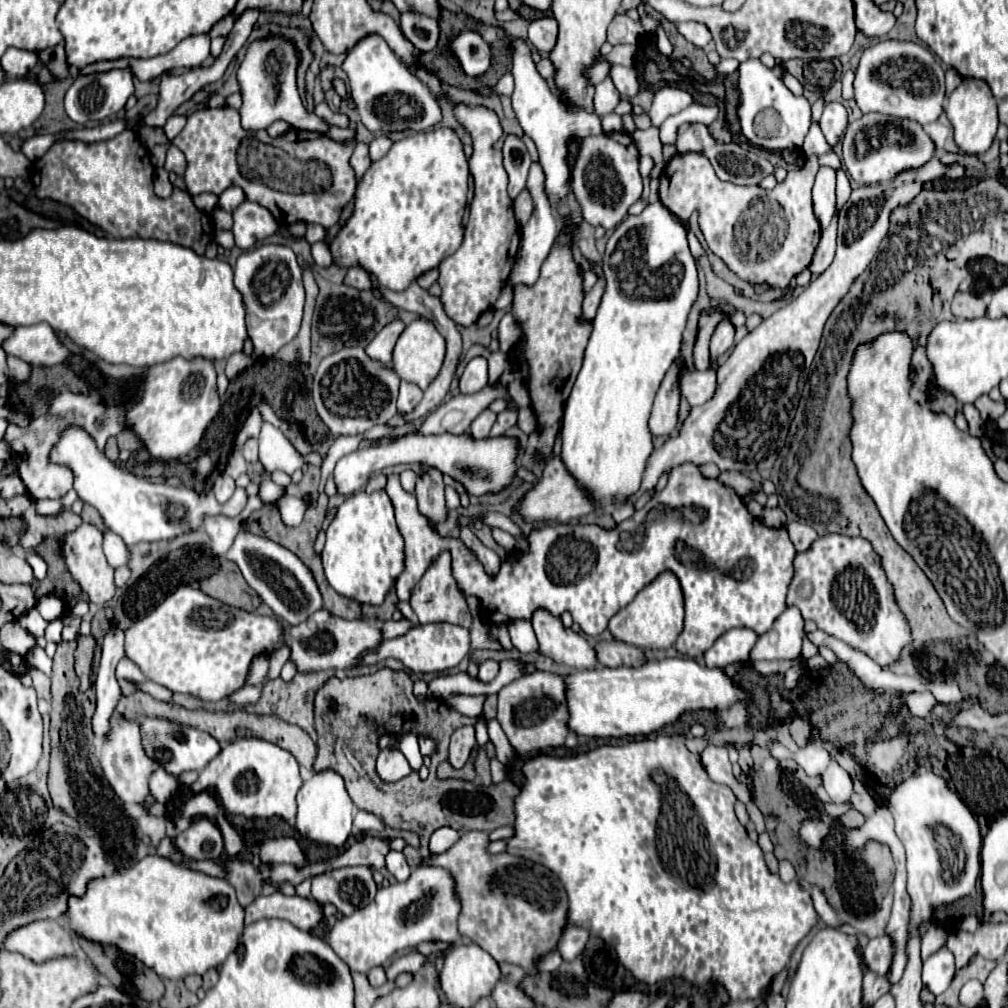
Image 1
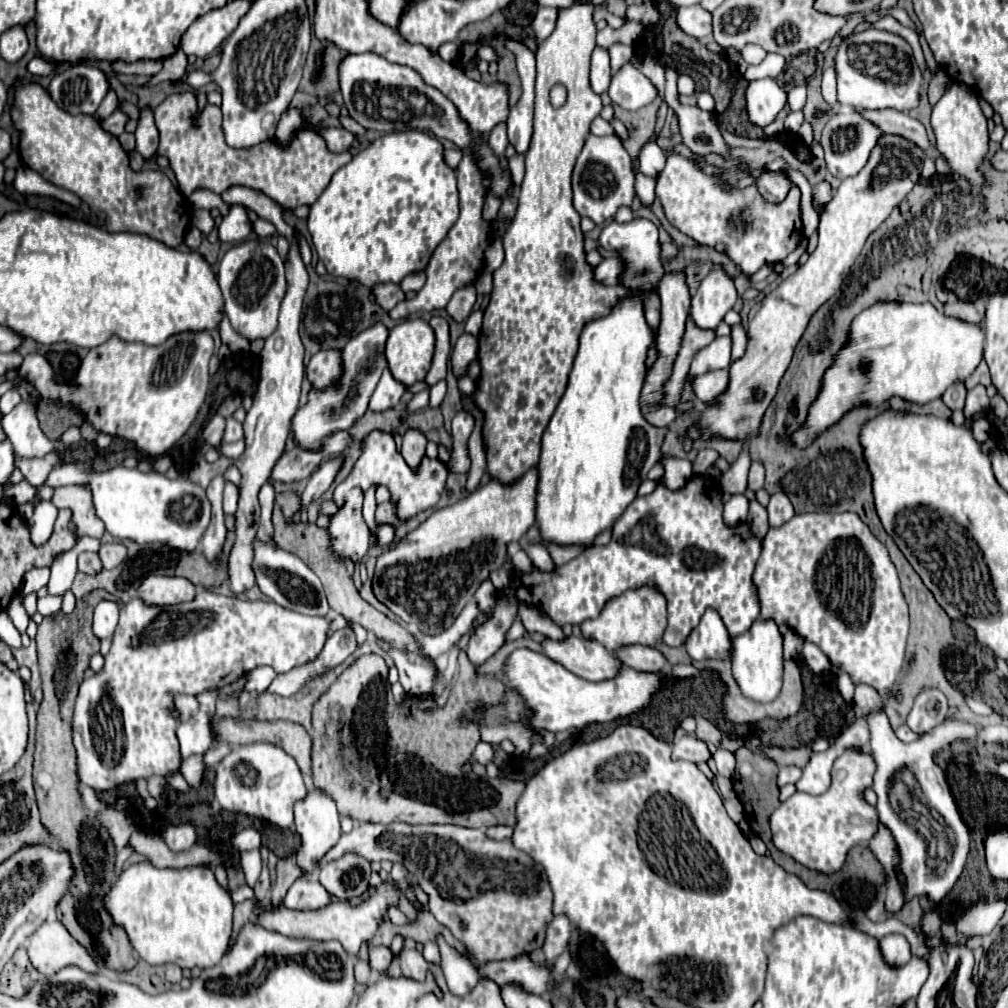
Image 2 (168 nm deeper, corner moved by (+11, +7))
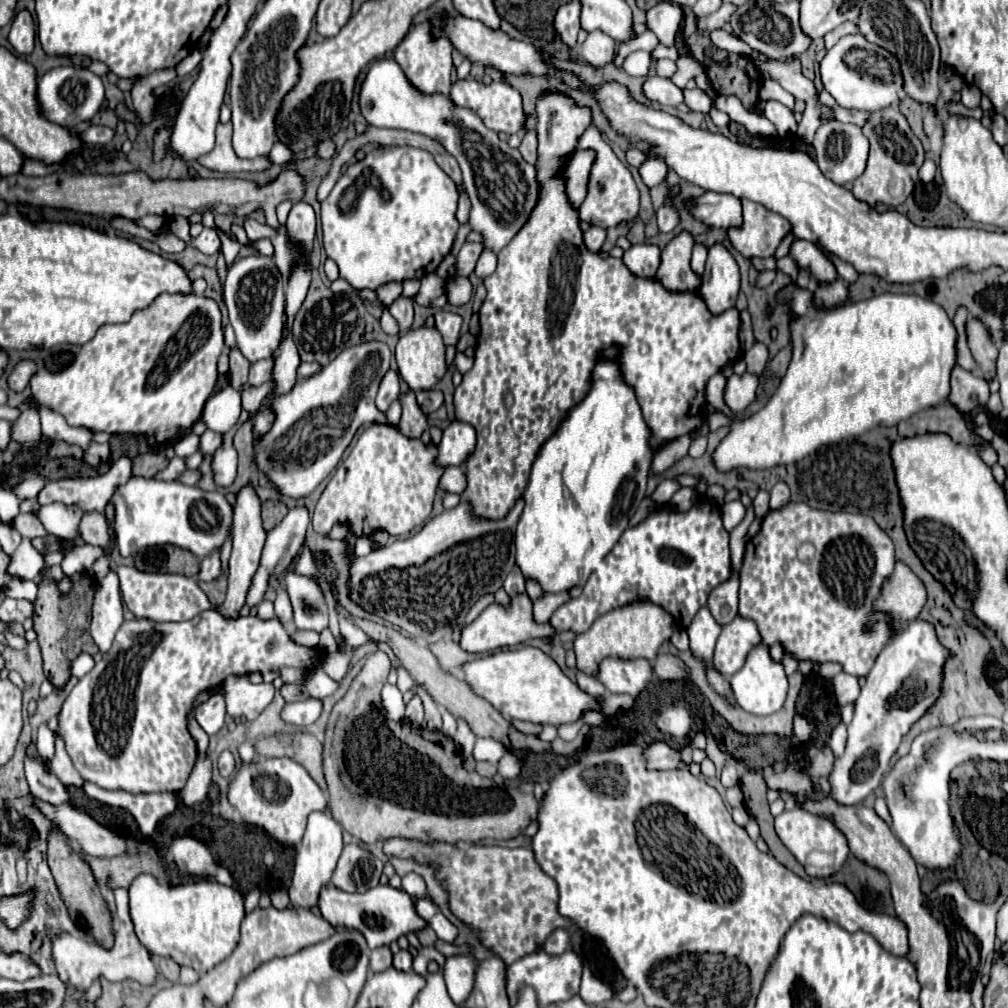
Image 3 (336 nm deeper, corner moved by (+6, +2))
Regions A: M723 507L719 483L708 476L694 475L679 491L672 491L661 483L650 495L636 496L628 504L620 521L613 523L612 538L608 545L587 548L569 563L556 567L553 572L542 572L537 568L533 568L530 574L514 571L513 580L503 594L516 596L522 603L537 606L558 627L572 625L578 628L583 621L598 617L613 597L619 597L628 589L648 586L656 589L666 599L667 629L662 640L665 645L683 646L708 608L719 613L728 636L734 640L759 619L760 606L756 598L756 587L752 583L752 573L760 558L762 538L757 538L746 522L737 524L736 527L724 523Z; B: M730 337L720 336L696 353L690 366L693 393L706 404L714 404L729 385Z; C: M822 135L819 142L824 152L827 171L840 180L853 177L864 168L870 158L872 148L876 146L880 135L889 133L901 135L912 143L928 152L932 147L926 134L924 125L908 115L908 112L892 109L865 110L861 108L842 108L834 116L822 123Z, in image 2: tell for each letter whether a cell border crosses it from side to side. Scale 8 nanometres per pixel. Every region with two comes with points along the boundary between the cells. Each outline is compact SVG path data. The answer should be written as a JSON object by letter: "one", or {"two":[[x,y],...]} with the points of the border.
{"A":"one","B":{"two":[[728,368],[717,368],[696,375],[693,378]]},"C":{"two":[[854,109],[869,120],[883,132]]}}

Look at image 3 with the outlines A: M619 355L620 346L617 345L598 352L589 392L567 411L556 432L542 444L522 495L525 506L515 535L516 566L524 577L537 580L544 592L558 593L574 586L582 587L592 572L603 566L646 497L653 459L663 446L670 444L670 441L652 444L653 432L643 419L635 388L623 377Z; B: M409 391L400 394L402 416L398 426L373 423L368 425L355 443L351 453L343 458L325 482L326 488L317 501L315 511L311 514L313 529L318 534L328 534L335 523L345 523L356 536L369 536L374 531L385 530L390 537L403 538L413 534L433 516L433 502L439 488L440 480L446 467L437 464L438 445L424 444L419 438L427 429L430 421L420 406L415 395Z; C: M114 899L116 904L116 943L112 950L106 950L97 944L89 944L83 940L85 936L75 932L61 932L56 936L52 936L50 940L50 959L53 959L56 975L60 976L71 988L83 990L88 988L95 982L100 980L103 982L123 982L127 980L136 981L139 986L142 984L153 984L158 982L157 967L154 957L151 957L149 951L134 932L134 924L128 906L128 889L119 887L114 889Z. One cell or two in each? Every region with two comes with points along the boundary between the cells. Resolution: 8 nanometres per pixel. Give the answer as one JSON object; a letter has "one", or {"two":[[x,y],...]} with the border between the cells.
{"A":"one","B":{"two":[[397,427],[397,430],[402,435],[418,439]]},"C":"one"}

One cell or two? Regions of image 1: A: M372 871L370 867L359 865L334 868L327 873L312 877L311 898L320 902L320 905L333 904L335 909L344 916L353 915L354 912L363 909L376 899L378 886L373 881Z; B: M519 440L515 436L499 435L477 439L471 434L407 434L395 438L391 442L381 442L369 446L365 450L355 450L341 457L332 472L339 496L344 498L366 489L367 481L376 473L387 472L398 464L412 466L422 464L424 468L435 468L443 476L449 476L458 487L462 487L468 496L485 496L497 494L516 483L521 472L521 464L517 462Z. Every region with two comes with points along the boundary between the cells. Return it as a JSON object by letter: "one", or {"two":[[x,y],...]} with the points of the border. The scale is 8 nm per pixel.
{"A":"one","B":"one"}

